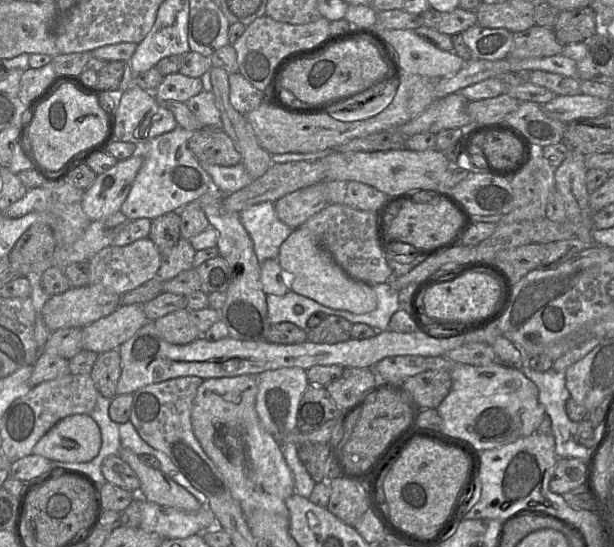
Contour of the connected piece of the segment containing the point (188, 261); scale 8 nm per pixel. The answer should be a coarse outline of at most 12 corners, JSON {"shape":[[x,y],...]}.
{"shape":[[180,238],[162,253],[157,276],[168,281],[194,268],[196,250]]}

